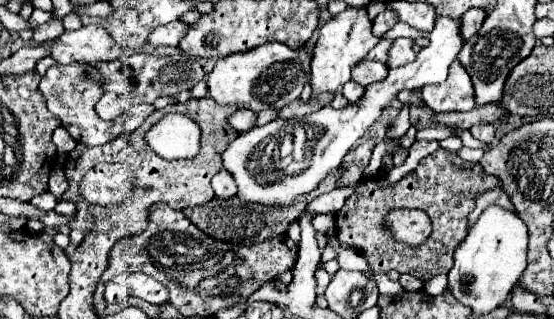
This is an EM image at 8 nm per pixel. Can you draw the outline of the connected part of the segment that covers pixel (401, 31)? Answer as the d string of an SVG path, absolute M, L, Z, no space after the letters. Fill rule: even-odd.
M398 22L390 31L386 32L382 39L391 39L391 34L395 34L395 39L400 37L408 37L408 38L426 38L428 36L428 32L417 30L413 27L410 27L406 23Z

